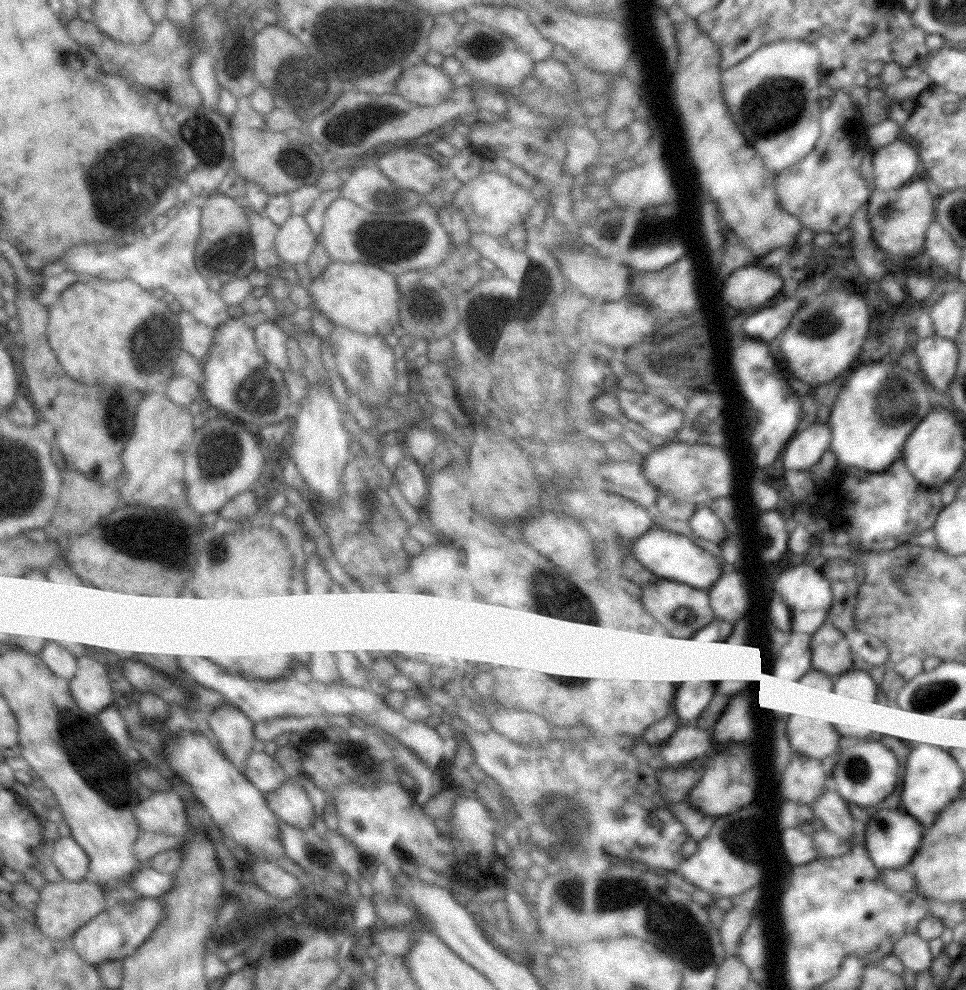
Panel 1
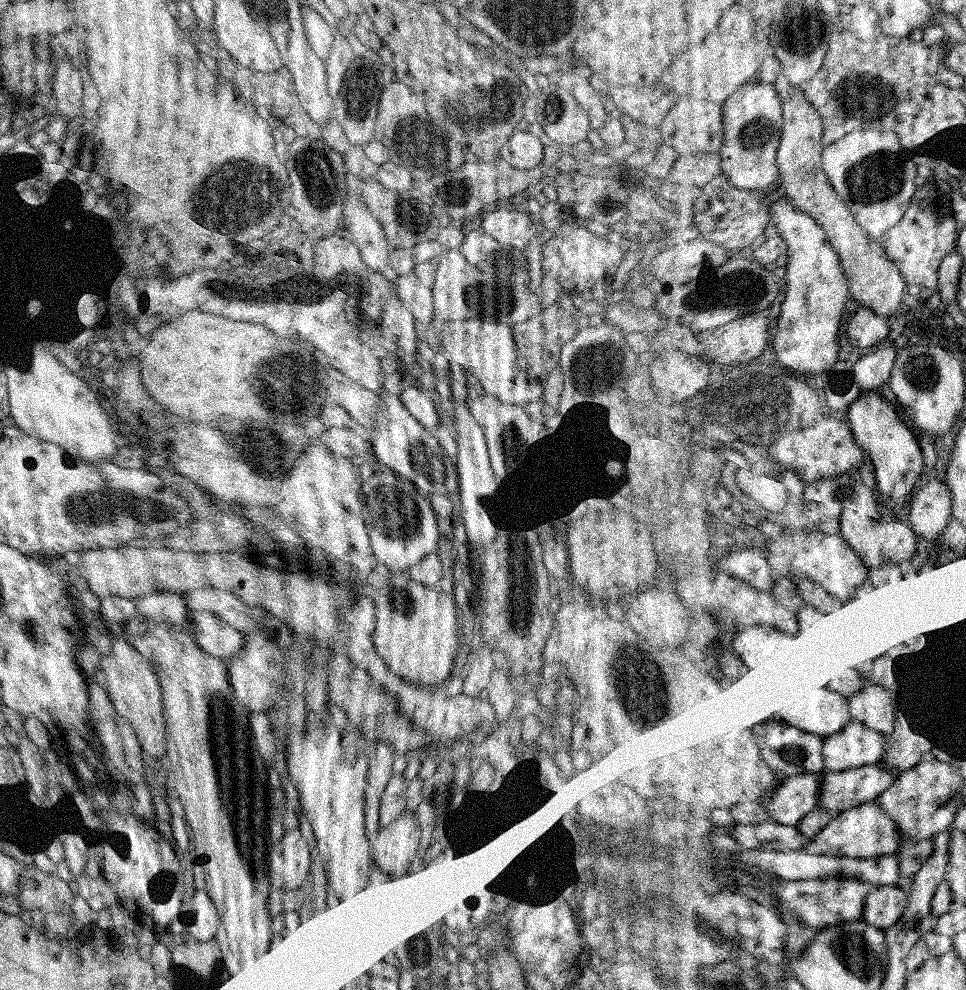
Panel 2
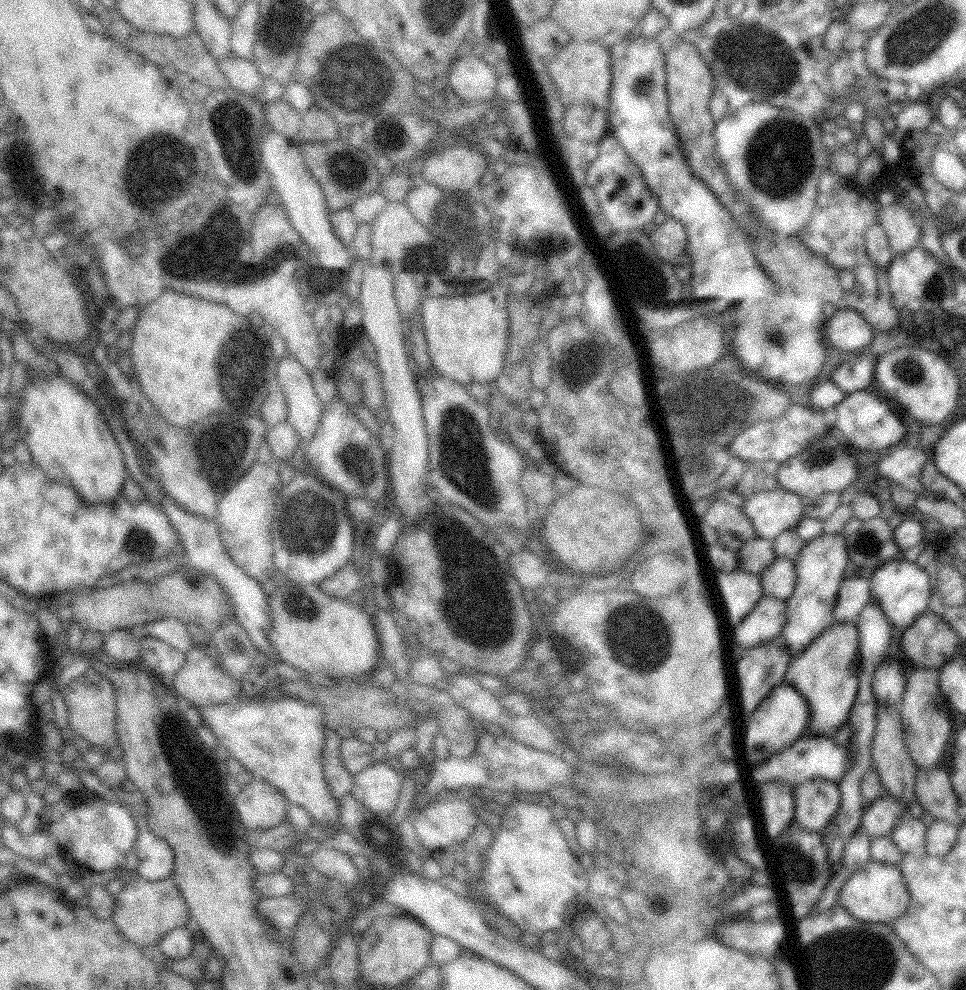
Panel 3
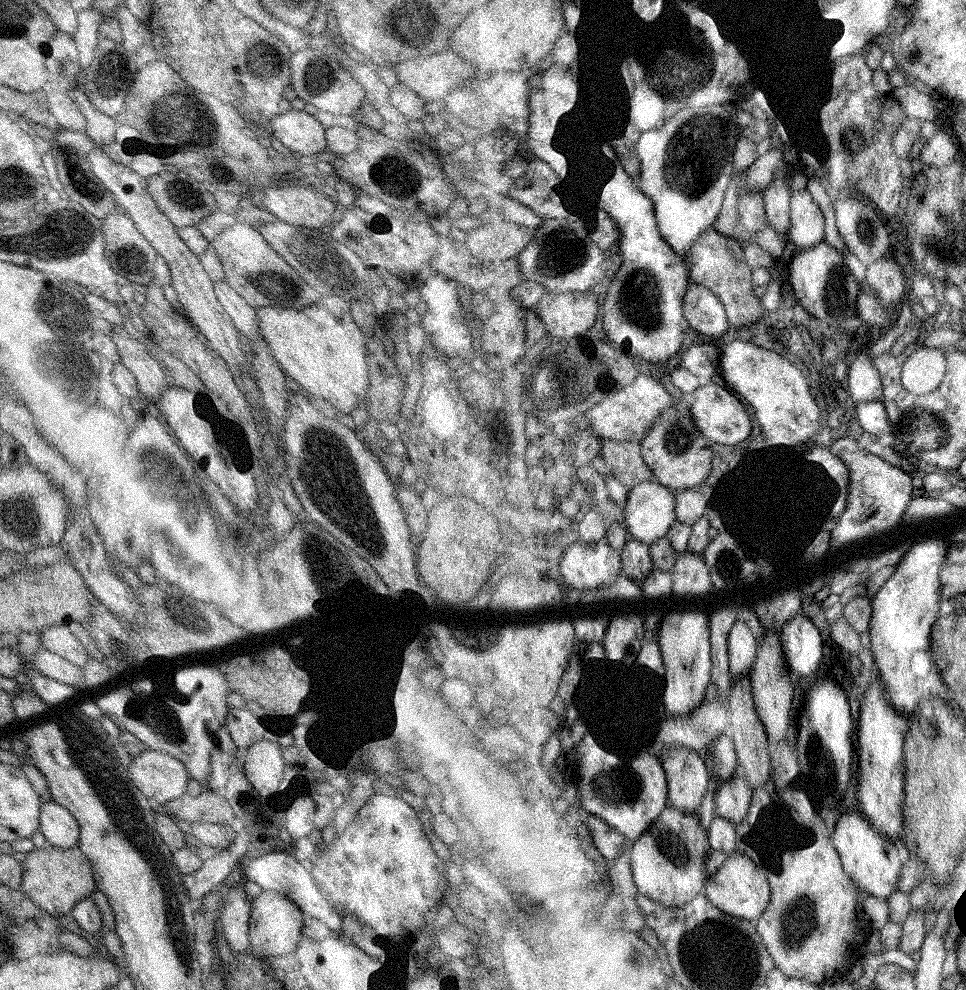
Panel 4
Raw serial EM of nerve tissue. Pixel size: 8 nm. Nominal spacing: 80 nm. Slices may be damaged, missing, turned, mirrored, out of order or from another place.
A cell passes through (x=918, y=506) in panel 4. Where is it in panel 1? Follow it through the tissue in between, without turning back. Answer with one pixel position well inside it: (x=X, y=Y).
(x=961, y=526)

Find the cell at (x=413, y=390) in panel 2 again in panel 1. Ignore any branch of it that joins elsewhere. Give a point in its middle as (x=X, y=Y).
(x=271, y=342)

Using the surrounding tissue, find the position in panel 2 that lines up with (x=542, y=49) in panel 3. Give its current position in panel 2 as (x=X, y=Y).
(x=654, y=115)

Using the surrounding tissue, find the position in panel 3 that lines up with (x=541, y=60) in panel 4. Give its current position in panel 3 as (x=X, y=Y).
(x=627, y=36)

